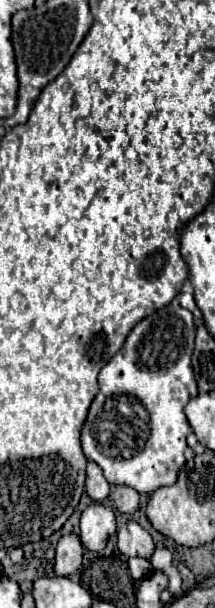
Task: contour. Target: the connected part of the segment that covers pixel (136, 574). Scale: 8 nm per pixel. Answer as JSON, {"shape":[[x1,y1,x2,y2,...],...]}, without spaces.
{"shape":[[133,557,133,559,129,559,129,571,131,571,131,577,135,581,143,581,145,577,149,577,153,573,153,567,151,567,151,563,147,559]]}

